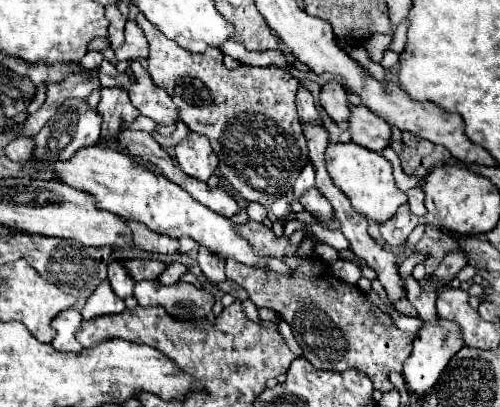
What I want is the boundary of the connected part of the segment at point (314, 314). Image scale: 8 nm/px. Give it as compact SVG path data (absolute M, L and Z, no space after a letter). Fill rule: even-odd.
M249 220L245 226L239 226L239 234L253 244L255 252L261 258L261 264L251 268L235 260L227 260L227 278L243 286L255 306L265 306L277 312L291 326L295 340L303 348L303 358L307 358L315 368L321 370L361 370L371 378L375 390L391 390L393 384L389 382L389 372L401 372L403 362L413 350L413 336L401 332L397 326L385 328L371 314L369 298L357 286L345 284L321 268L313 274L313 266L319 266L317 260L313 256L297 258L295 246L291 246L287 238L275 236L273 230L265 224ZM267 256L277 256L285 264L289 264L293 270L291 276L271 272L265 260Z

